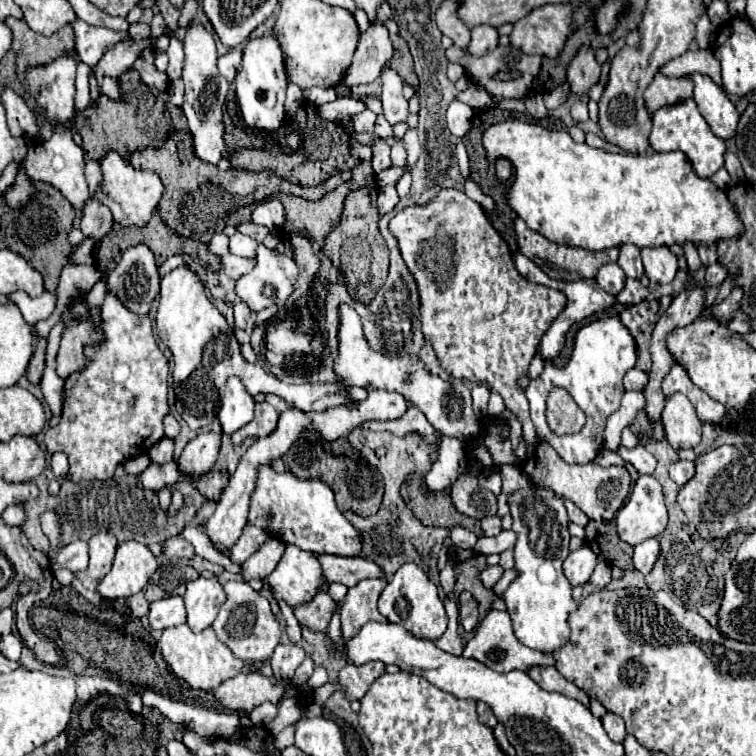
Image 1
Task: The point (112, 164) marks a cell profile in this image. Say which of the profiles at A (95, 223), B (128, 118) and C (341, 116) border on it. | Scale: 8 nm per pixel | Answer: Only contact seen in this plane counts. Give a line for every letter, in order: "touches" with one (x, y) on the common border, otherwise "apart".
A: touches (107, 207)
B: touches (117, 153)
C: apart

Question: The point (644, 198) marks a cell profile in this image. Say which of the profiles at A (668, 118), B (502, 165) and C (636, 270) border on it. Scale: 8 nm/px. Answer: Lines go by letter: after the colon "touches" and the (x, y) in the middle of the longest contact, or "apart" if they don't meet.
A: touches (687, 159)
B: touches (511, 165)
C: touches (631, 243)

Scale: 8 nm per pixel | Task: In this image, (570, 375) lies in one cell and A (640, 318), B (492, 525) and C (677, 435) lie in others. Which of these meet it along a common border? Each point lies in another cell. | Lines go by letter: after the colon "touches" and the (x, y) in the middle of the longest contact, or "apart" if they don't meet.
A: touches (632, 336)
B: apart
C: apart

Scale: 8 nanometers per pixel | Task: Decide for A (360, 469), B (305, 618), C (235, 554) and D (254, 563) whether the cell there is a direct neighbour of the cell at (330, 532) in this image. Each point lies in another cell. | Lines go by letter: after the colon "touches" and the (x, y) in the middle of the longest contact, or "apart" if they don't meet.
A: touches (324, 482)
B: apart
C: touches (261, 527)
D: touches (278, 539)

